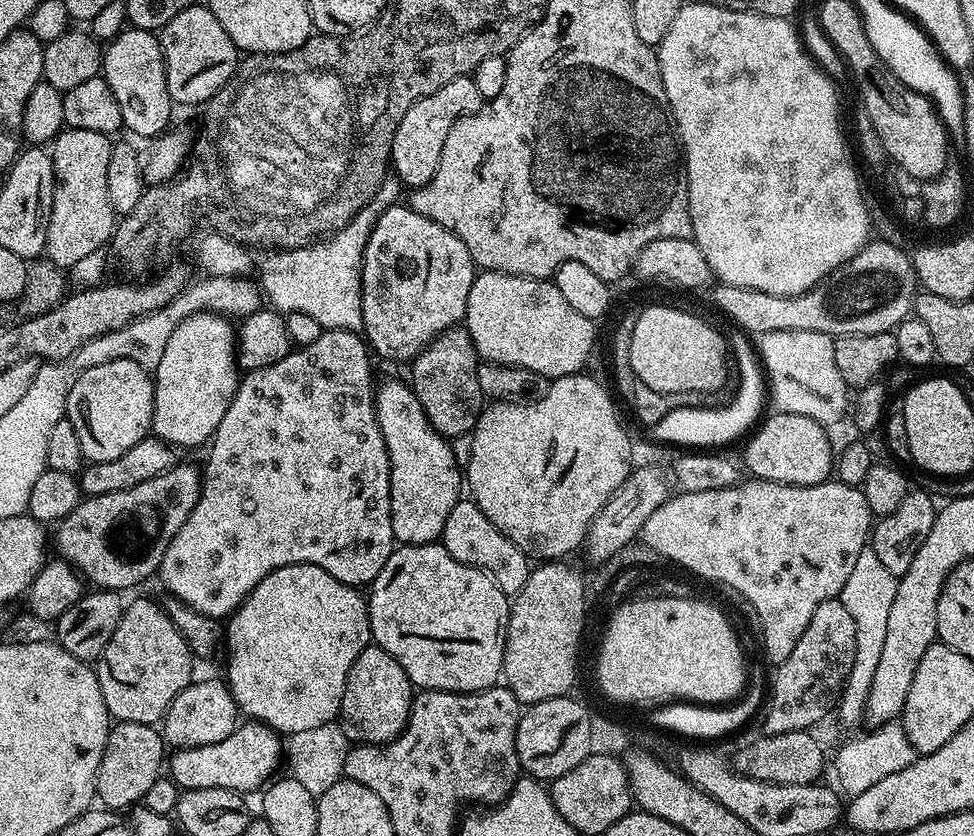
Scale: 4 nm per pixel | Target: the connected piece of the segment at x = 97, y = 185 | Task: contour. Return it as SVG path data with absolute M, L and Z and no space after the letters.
M65 127L50 145L56 189L50 210L50 226L46 226L44 252L47 259L61 270L70 270L78 262L82 262L82 258L101 251L111 241L113 231L117 227L118 217L112 211L110 193L106 187L106 169L110 166L110 150L113 143L112 136L98 134L98 130L78 130Z

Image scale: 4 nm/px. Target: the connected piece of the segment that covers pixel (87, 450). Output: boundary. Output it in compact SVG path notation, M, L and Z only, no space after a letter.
M115 360L102 362L82 373L68 391L66 419L74 422L74 430L78 434L78 442L82 442L82 454L85 461L97 464L110 462L110 458L118 458L126 454L134 442L149 435L152 427L152 407L154 406L154 376L149 369L138 366L133 360Z

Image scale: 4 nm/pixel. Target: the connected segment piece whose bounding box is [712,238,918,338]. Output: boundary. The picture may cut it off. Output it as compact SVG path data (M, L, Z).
M877 238L865 244L864 248L858 254L854 254L854 258L847 260L841 268L835 268L821 284L815 284L809 292L797 296L775 296L762 290L750 290L722 283L717 283L715 287L712 292L713 302L737 324L737 329L745 333L806 330L833 338L893 331L903 320L913 315L918 295L918 281L911 255L903 247L888 245L886 241Z

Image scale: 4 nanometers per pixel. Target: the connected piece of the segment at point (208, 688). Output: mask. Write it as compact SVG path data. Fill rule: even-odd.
M223 679L199 680L186 685L182 694L174 698L162 721L165 745L173 749L214 746L214 742L222 742L222 738L230 738L230 734L238 727L238 719L236 720L238 709L227 683Z

